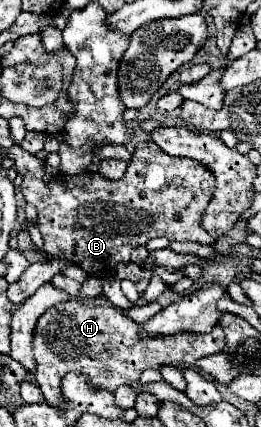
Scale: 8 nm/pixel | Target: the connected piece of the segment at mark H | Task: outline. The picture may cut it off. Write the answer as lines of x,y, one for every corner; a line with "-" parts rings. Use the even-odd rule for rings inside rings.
75,299
57,303
49,311
45,311
35,325
33,353
37,361
35,379
45,401
53,407
65,405
65,397
61,393
65,373
75,371
87,375
95,389
101,387
113,393
117,387
137,381
145,369
157,369
161,365
195,365
197,359
225,349
225,333
221,325
213,327
211,333
201,335
175,333
173,337
139,337
139,323
113,305
89,305
-
103,367
109,369
109,375
105,375

